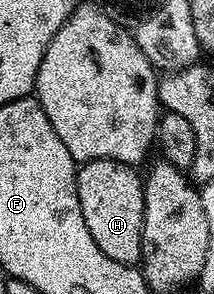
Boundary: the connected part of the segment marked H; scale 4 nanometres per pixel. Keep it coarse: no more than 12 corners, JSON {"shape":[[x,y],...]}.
{"shape":[[82,162],[77,199],[93,243],[119,266],[143,255],[144,178]]}

